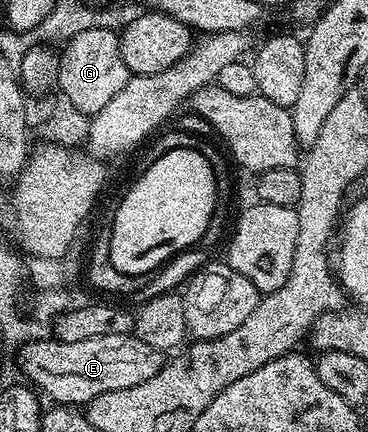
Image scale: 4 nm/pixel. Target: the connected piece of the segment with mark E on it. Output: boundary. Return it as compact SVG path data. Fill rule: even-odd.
M99 334L99 338L84 342L48 339L36 338L22 344L19 365L24 379L38 393L46 392L57 406L84 406L99 394L107 394L107 390L139 386L139 382L155 378L167 359L164 351L147 345L134 334Z

